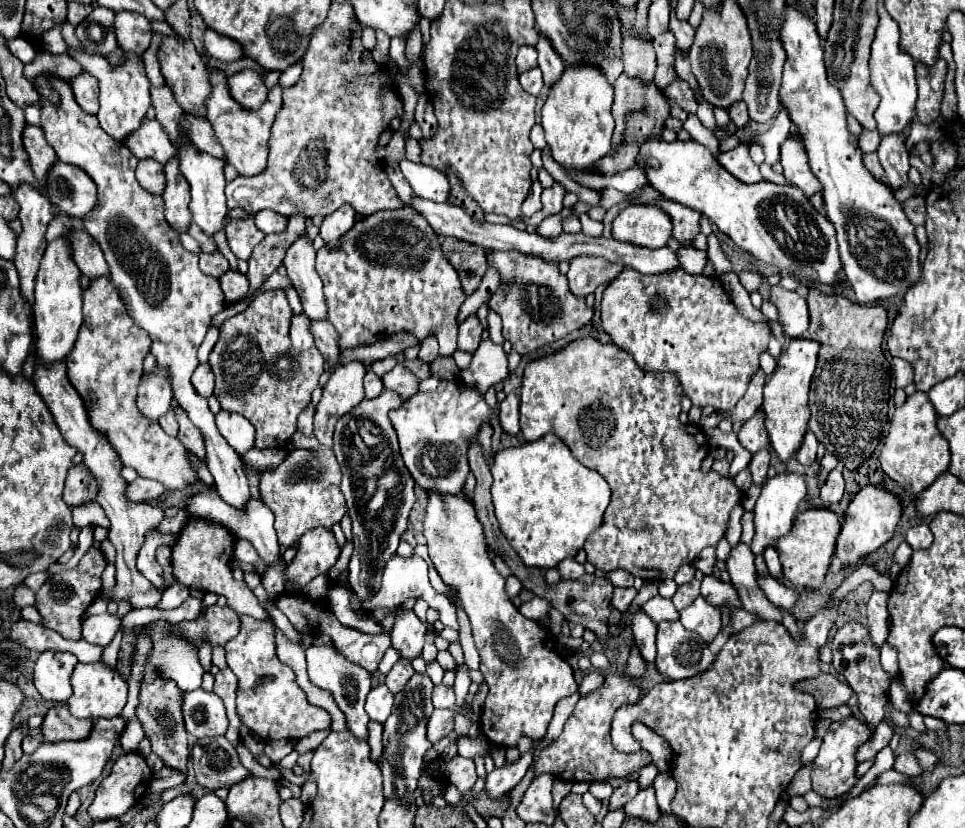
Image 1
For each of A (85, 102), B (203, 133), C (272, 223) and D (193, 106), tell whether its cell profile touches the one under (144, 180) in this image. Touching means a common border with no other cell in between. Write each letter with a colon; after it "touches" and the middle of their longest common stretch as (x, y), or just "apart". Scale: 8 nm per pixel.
A: apart
B: apart
C: apart
D: apart

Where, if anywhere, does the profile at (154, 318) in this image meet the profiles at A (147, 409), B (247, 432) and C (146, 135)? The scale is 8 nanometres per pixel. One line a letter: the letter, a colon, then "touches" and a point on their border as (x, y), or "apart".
A: touches (169, 382)
B: touches (225, 438)
C: touches (130, 150)

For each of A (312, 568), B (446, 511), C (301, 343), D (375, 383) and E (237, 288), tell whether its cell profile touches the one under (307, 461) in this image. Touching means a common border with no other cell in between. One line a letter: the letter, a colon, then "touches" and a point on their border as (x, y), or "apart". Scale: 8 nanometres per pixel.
A: touches (310, 529)
B: apart
C: apart
D: apart
E: apart

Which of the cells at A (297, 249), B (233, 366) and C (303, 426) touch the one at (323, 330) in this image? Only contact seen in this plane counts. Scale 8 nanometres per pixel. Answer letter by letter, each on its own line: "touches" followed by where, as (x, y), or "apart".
A: touches (318, 320)
B: touches (320, 353)
C: apart

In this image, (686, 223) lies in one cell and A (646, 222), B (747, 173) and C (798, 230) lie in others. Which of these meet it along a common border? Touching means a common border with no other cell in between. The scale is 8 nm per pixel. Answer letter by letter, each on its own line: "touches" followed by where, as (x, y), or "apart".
A: touches (669, 217)
B: apart
C: touches (683, 205)

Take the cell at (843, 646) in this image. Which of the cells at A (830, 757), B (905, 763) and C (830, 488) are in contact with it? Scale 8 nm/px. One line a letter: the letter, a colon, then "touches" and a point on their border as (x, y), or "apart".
A: touches (867, 726)
B: apart
C: apart

